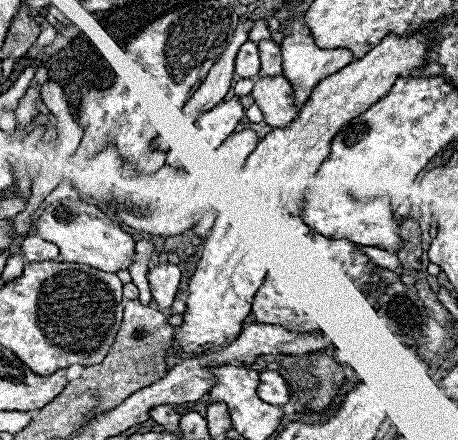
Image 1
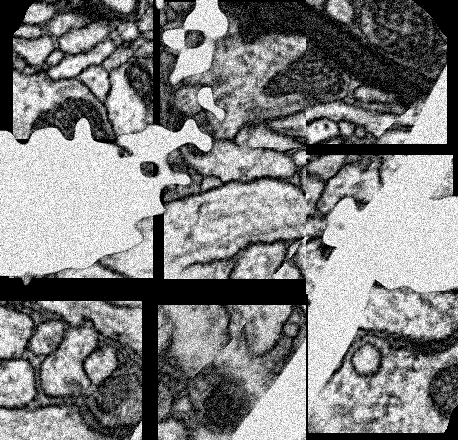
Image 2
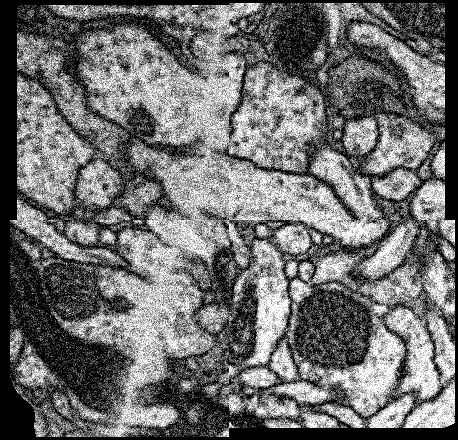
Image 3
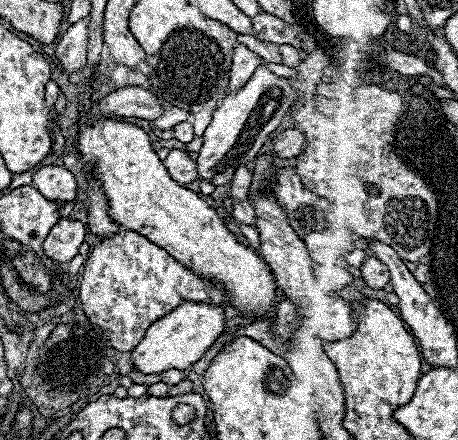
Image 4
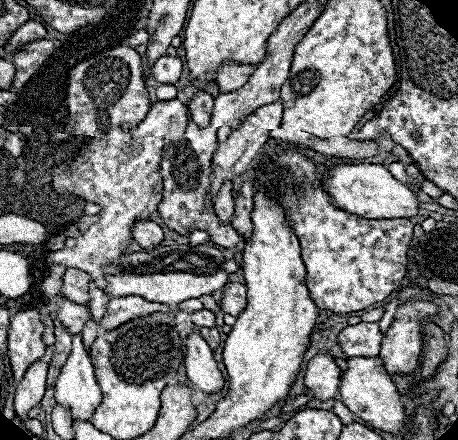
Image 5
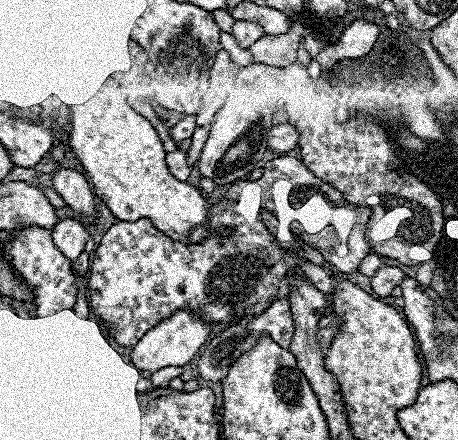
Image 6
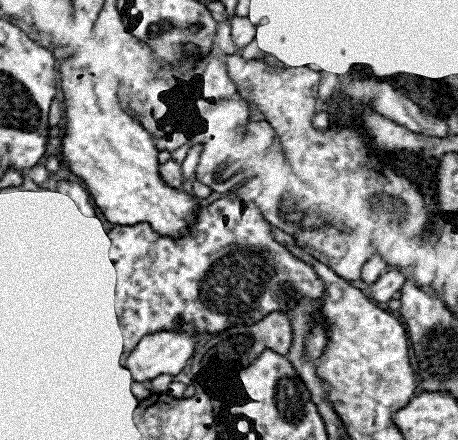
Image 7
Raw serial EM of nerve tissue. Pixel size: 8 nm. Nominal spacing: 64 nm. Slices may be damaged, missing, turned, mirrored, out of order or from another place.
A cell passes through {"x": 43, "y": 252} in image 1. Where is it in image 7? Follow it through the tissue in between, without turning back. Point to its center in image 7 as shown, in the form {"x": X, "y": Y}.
{"x": 216, "y": 84}

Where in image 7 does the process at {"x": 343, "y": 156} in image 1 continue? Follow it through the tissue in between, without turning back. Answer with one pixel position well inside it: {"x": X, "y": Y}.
{"x": 271, "y": 425}

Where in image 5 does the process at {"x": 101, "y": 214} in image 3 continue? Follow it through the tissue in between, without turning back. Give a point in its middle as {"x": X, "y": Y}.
{"x": 200, "y": 106}

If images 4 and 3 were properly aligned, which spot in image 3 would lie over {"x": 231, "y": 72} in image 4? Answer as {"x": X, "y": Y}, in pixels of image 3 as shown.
{"x": 292, "y": 342}

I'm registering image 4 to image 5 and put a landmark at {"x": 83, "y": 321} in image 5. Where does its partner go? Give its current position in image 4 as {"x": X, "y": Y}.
{"x": 253, "y": 39}

